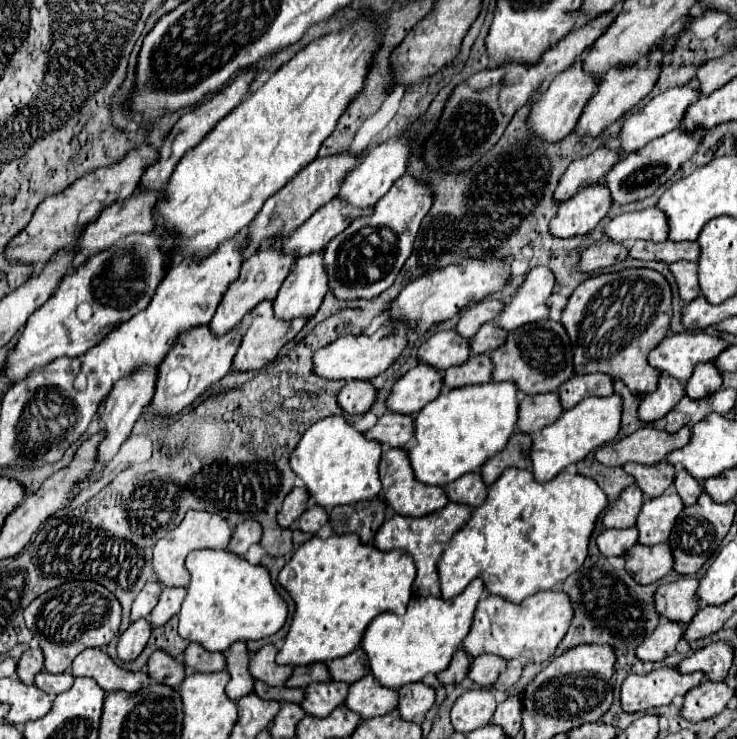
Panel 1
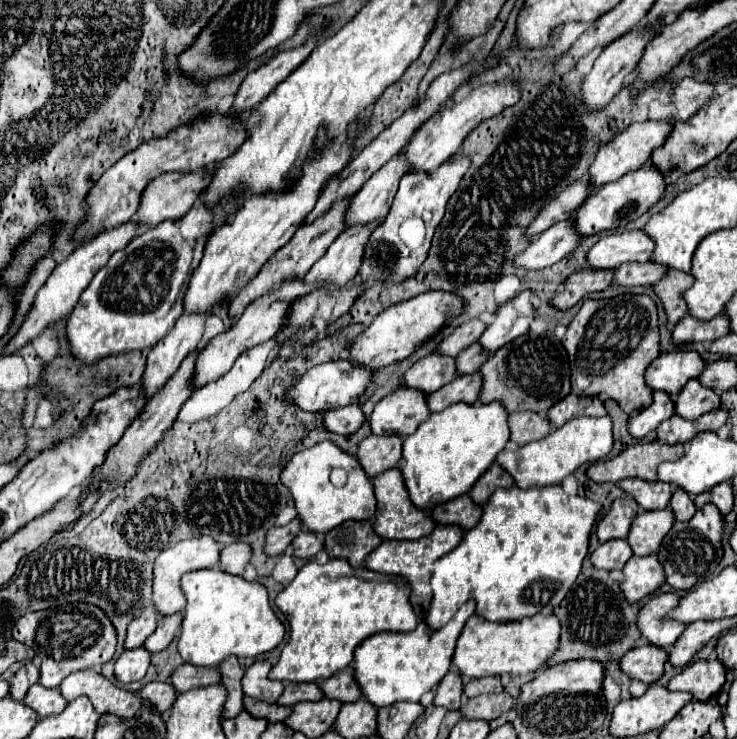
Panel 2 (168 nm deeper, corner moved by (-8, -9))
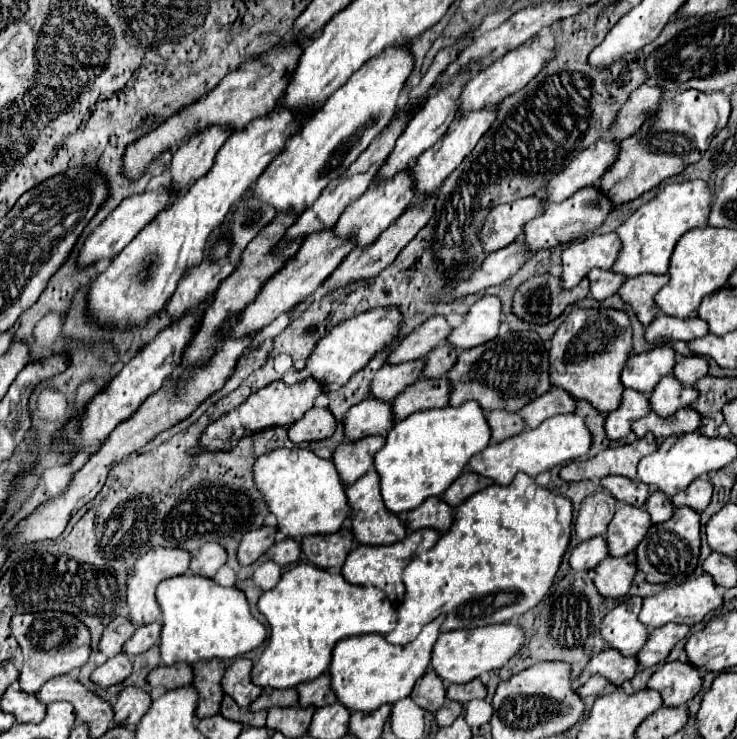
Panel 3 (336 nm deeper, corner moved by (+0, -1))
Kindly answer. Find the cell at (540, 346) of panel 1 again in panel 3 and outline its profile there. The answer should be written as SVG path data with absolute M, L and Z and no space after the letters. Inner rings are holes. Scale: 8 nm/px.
M535 332L505 334L503 338L495 338L481 346L459 352L457 362L447 372L447 380L451 380L449 406L461 406L467 400L475 400L485 414L497 408L519 412L525 404L543 396L551 388L547 344L543 344Z

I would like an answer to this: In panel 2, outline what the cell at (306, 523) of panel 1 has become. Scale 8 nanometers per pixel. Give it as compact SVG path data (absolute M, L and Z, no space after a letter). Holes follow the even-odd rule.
M301 530L301 532L295 536L293 546L295 546L295 556L311 560L319 550L323 550L323 540L321 540L319 536L315 536L315 532Z

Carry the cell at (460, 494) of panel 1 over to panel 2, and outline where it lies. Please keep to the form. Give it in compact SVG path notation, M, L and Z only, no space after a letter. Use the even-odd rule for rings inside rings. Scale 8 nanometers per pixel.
M463 494L447 504L439 504L431 510L431 516L439 524L459 524L463 530L473 528L483 514L483 508L471 500L469 494Z

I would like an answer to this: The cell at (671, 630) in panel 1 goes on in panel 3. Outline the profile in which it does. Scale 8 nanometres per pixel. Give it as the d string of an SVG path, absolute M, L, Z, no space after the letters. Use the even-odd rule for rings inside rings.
M605 650L601 654L591 656L587 668L583 668L579 676L579 684L583 686L593 674L603 676L609 684L621 686L625 680L631 680L637 672L637 658L635 656L619 656L615 650Z

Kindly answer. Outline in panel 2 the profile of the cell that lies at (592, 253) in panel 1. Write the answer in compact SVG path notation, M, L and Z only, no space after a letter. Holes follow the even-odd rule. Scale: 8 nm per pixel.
M585 268L581 272L575 272L567 278L565 282L565 292L563 294L555 294L553 304L559 310L567 310L571 306L575 306L581 298L585 298L589 292L595 290L605 290L611 282L613 282L613 272L611 268L603 268L599 272L591 272L591 268Z

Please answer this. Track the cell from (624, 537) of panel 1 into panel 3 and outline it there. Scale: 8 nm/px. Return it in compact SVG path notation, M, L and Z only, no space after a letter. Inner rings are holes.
M601 536L597 538L591 538L591 540L585 540L581 542L573 552L571 552L571 558L569 558L569 566L573 570L593 570L603 558L607 558L609 552L607 552L607 544Z

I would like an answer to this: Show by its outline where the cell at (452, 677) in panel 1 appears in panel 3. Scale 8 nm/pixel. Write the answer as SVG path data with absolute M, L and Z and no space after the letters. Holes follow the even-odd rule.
M427 670L421 680L415 684L411 698L415 700L415 704L419 704L423 710L427 712L437 712L441 708L441 704L445 702L445 686L439 680L439 676L435 676L433 670Z

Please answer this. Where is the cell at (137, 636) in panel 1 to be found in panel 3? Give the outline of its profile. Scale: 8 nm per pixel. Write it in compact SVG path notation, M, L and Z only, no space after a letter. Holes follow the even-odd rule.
M117 654L115 658L109 658L103 666L95 668L91 674L91 682L97 684L99 688L109 688L113 684L121 684L133 670L131 658L127 654Z

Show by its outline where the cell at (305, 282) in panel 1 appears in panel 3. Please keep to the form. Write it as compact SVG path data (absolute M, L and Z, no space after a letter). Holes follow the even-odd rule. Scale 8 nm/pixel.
M411 164L403 170L399 170L391 180L379 180L375 186L367 188L367 192L351 202L345 212L341 214L339 222L335 224L335 232L341 236L349 236L357 240L357 246L367 246L379 238L379 234L389 228L413 202L415 196L415 182L411 180Z

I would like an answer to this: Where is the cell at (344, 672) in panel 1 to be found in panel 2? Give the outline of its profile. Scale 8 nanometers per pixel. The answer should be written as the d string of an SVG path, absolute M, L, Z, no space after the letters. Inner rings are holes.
M351 666L321 682L321 690L325 692L325 698L335 698L341 702L355 702L361 696L359 684L355 684L355 672Z

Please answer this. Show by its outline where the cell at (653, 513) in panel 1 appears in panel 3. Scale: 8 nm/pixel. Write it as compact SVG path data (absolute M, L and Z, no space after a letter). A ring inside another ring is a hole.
M619 504L605 534L609 554L625 556L633 552L649 528L651 528L651 520L643 508Z

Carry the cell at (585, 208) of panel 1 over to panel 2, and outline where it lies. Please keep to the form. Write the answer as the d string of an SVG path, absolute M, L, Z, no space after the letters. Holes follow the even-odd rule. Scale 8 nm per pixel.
M571 218L547 228L539 236L533 238L531 246L515 258L515 264L523 268L547 268L577 250L583 236L575 236L575 224L571 224Z

